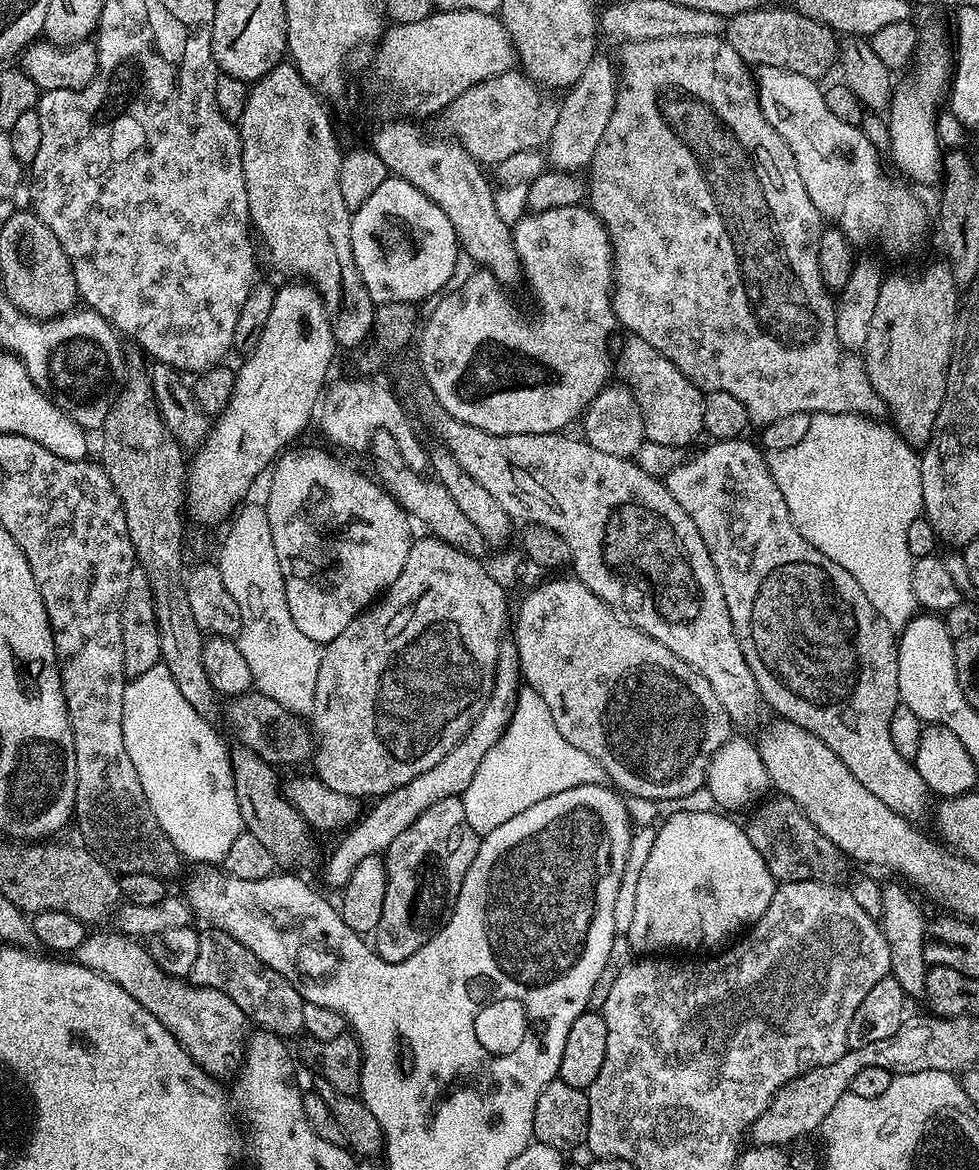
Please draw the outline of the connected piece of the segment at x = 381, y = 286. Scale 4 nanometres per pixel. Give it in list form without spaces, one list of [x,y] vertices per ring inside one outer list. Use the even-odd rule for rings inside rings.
[[[389,178],[382,182],[382,186],[378,186],[378,190],[374,190],[374,194],[370,194],[370,198],[366,198],[366,202],[362,202],[362,206],[352,212],[350,242],[358,274],[362,274],[362,282],[375,305],[386,302],[419,305],[420,300],[431,301],[453,283],[456,259],[462,256],[450,218],[446,218],[446,214],[442,214],[440,207],[424,192],[419,192],[410,186],[410,182],[399,178]]]

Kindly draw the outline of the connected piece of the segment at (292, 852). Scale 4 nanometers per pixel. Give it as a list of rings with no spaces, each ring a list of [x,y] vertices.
[[[239,742],[233,743],[230,748],[232,758],[232,773],[234,774],[234,790],[238,798],[238,808],[242,814],[242,822],[244,823],[244,831],[254,834],[254,838],[258,838],[258,842],[262,842],[262,846],[266,846],[266,850],[270,850],[270,854],[276,856],[277,861],[296,860],[308,848],[308,832],[310,833],[310,825],[304,820],[304,816],[290,804],[281,792],[281,781],[276,781],[277,769],[266,763],[258,754],[254,754],[254,750],[250,750],[245,744]]]

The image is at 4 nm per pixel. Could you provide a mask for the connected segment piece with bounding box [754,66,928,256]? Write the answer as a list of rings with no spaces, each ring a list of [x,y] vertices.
[[[774,66],[760,68],[754,79],[760,93],[762,114],[766,114],[766,122],[770,122],[770,126],[782,134],[782,142],[790,146],[794,162],[798,162],[798,174],[802,174],[802,186],[806,186],[806,194],[810,194],[810,202],[814,202],[820,217],[829,225],[839,228],[856,246],[867,240],[880,240],[881,246],[896,256],[908,256],[915,248],[923,246],[924,235],[928,232],[927,210],[916,201],[911,187],[908,189],[895,184],[884,173],[880,165],[881,153],[876,151],[870,138],[866,138],[863,127],[842,122],[828,109],[824,88],[817,81]]]

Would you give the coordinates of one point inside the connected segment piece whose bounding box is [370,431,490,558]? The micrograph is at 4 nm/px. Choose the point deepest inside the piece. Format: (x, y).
(427, 501)

